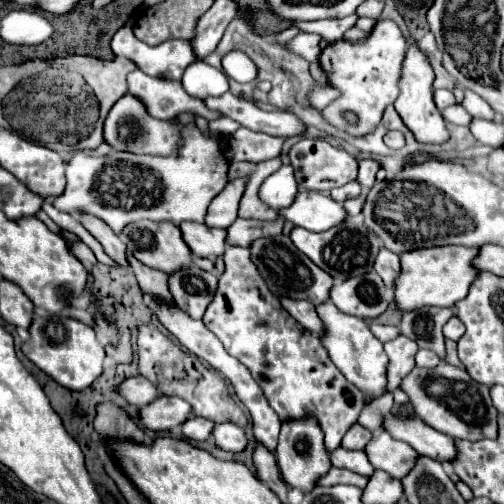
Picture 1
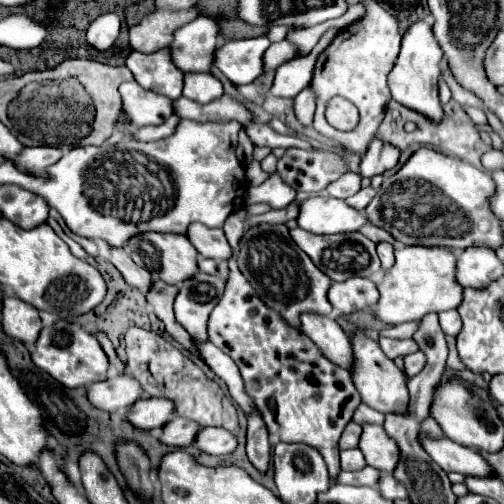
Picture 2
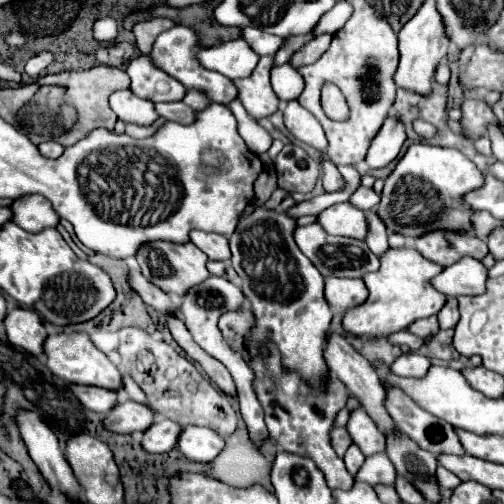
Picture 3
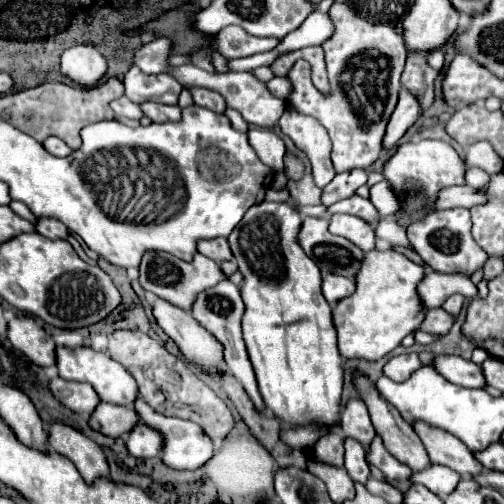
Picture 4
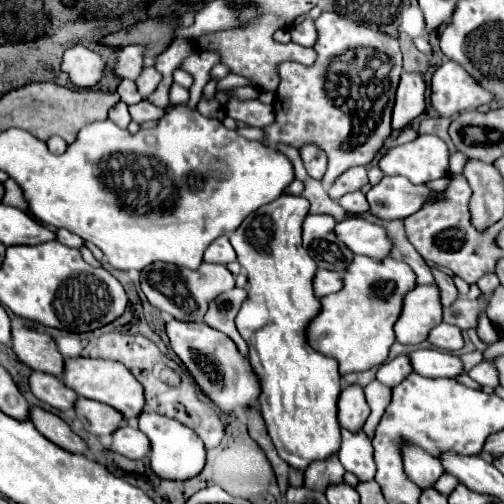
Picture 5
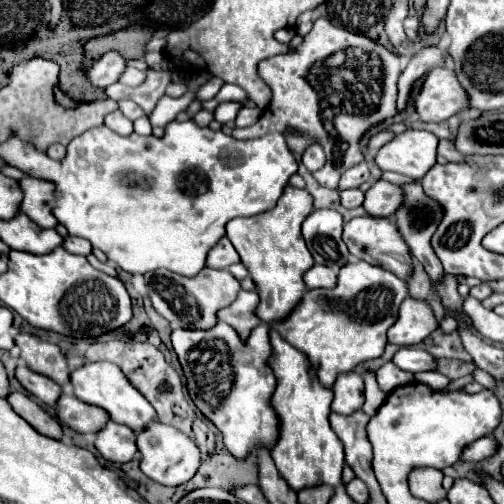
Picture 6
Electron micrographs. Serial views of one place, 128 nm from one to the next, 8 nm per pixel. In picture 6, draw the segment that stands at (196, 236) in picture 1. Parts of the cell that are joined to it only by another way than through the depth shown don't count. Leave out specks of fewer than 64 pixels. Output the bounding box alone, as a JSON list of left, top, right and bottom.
[206,236,240,270]

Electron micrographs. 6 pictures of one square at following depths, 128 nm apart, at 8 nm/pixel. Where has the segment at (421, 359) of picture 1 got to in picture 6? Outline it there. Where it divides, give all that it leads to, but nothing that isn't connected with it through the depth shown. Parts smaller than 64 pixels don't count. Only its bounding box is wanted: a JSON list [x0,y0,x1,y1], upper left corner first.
[376,362,414,392]

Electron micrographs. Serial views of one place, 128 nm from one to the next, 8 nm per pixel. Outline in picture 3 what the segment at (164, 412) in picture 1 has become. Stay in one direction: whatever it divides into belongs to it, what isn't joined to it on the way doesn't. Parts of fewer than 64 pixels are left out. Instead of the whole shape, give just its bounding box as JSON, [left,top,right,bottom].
[106,400,154,434]

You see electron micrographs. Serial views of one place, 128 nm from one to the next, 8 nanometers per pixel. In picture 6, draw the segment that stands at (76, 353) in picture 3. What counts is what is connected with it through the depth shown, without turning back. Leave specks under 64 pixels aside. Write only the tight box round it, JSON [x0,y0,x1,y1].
[70,362,156,430]

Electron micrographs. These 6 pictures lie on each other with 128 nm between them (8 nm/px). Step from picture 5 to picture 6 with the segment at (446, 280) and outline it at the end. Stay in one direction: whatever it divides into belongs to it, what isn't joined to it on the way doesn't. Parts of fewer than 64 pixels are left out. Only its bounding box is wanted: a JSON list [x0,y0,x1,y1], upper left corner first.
[396,184,444,280]

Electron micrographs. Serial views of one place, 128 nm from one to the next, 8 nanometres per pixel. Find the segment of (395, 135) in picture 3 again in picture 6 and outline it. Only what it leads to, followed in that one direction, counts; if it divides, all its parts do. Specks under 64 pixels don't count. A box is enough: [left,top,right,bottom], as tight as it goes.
[396,46,446,112]

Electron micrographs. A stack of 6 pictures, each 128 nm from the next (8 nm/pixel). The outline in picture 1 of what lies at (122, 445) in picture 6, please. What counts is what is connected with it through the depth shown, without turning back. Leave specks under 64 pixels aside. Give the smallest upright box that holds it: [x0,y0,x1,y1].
[182,416,216,442]

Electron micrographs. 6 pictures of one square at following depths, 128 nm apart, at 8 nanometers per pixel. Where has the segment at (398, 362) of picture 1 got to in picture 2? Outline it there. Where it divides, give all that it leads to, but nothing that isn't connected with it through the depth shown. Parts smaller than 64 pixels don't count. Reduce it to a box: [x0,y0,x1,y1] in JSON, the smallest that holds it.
[380,338,418,360]

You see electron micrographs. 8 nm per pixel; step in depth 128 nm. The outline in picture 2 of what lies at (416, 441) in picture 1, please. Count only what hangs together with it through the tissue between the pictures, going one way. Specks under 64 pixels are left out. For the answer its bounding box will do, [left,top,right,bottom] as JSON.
[418,436,492,476]

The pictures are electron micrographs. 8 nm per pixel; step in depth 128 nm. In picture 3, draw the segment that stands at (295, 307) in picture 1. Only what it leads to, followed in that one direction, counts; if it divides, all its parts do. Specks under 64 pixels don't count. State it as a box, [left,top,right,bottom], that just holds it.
[324,332,394,434]

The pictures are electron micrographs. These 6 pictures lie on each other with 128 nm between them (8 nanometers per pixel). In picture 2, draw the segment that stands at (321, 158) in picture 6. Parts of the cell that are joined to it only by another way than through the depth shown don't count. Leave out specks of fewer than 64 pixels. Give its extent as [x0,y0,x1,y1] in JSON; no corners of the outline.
[294,86,360,200]

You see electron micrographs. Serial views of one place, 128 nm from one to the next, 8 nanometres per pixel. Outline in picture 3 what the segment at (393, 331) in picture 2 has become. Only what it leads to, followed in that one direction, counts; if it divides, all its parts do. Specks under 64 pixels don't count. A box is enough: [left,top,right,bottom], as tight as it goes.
[408,316,438,338]

